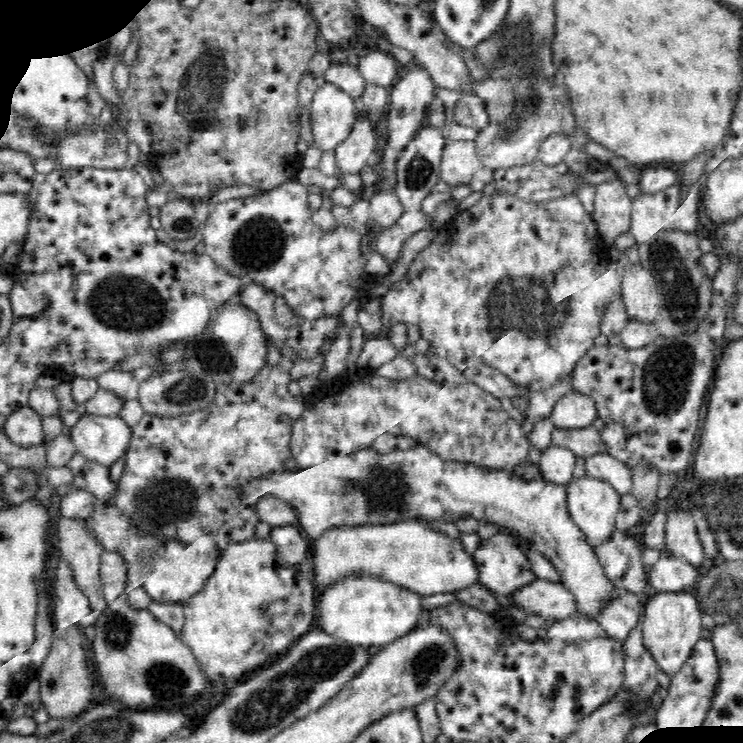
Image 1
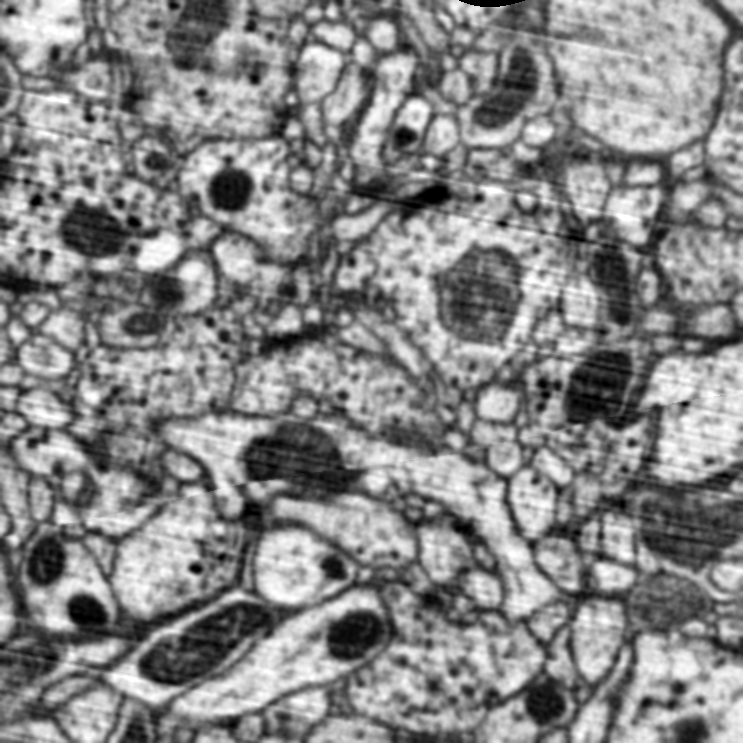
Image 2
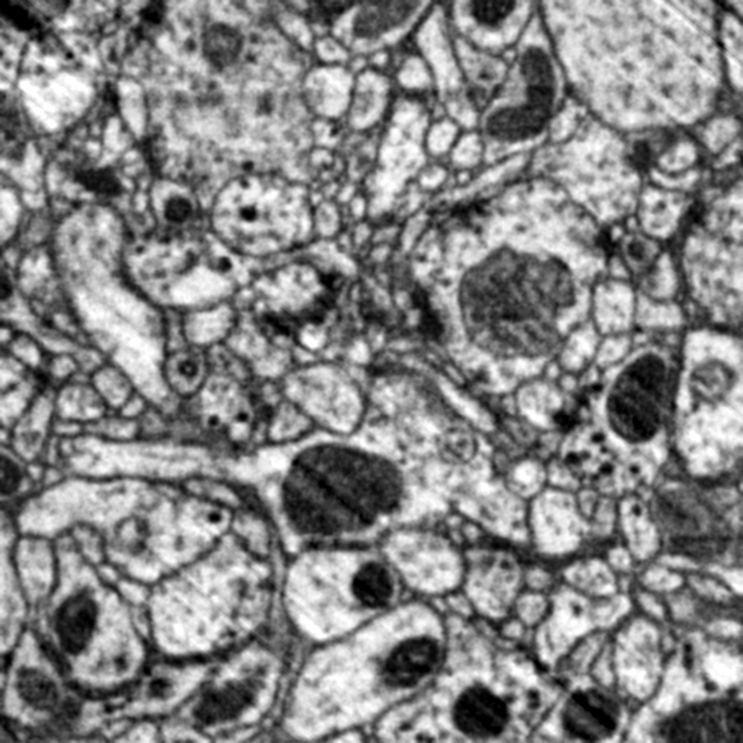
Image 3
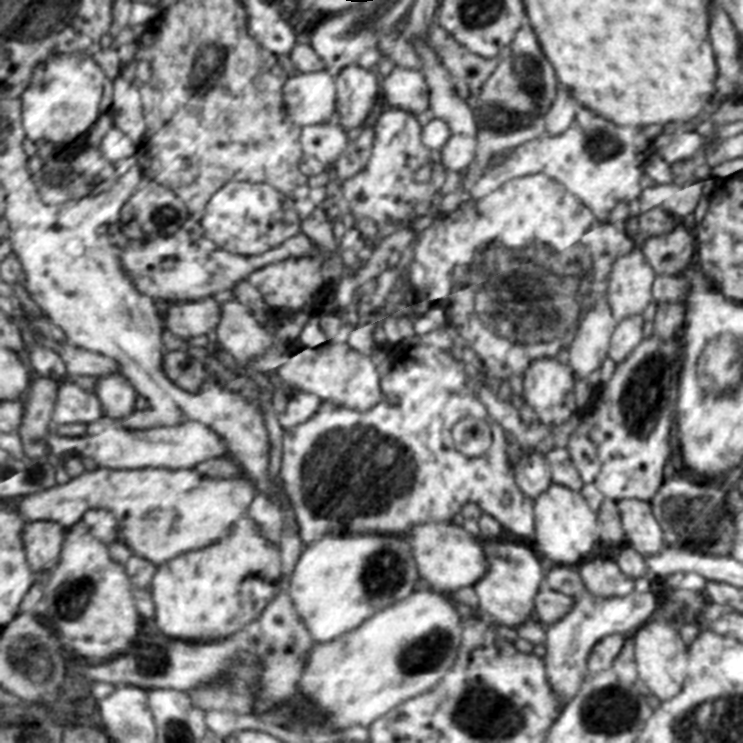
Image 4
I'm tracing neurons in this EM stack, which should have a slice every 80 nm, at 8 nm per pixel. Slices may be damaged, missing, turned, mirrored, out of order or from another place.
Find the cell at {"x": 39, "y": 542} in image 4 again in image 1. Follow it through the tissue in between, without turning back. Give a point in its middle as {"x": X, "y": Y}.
{"x": 73, "y": 609}

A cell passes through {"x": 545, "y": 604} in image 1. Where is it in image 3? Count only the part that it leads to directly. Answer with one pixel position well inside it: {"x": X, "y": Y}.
{"x": 531, "y": 607}

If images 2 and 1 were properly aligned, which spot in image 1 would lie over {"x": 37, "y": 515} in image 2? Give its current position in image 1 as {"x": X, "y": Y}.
{"x": 108, "y": 588}

